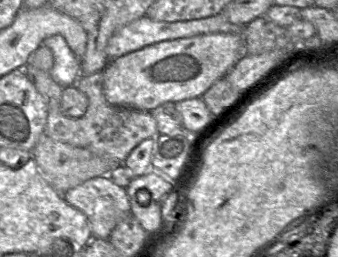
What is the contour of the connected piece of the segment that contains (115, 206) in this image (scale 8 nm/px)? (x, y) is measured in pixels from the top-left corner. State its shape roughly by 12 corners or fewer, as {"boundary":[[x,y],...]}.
{"boundary":[[108,175],[63,194],[108,239],[131,215],[126,188]]}

